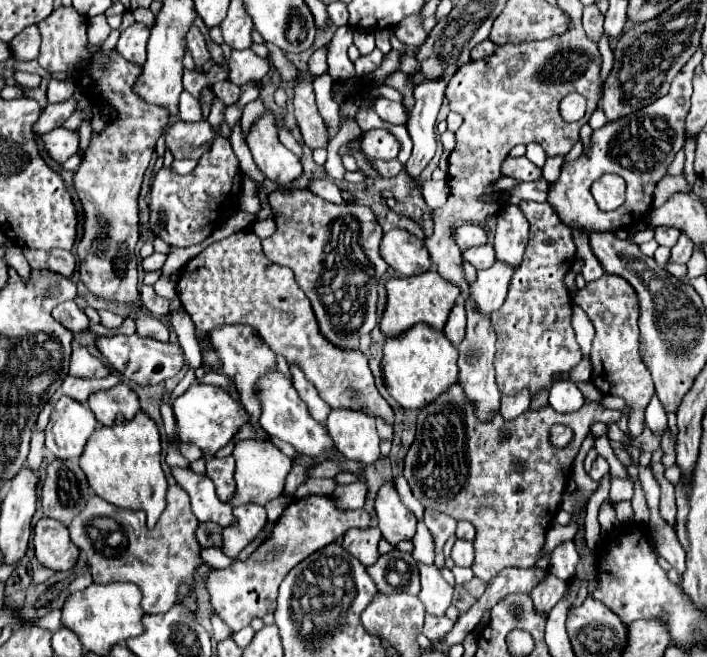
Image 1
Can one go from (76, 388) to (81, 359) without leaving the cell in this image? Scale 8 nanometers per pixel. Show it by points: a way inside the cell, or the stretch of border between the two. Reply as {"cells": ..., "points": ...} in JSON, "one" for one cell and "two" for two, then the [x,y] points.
{"cells":"two","points":[[69,376],[82,379],[103,379],[104,377],[110,376],[113,372]]}

